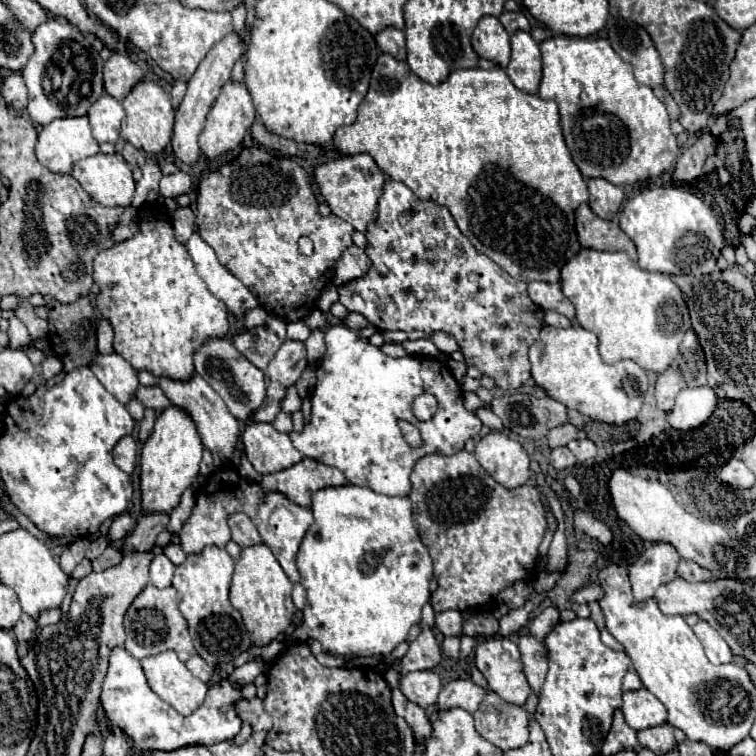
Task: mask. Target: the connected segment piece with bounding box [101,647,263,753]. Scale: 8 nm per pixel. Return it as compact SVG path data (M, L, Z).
M117 647L109 657L109 671L103 683L101 703L109 721L121 727L131 737L133 749L137 753L175 751L179 747L189 747L189 745L213 745L213 743L229 741L239 733L241 719L235 711L235 703L243 695L241 695L241 689L237 689L237 685L245 687L247 683L253 683L253 679L261 675L261 665L263 665L263 659L255 657L243 667L237 667L227 679L221 679L219 683L209 687L205 701L195 709L195 713L191 713L189 717L183 717L151 691L151 687L147 685L145 673L141 669L141 663L135 657L131 657L123 647Z

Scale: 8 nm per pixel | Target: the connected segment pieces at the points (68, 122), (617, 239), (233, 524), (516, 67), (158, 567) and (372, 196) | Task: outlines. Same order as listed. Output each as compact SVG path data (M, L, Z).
M87 117L55 119L39 131L37 159L53 173L71 175L73 165L79 159L99 153L99 143L91 135Z
M587 203L577 209L577 235L581 247L597 251L627 251L631 261L637 263L635 243L621 231L619 223L595 217Z
M235 513L229 517L229 527L231 527L231 535L233 535L233 541L239 545L239 547L253 547L253 545L261 545L263 539L259 535L259 531L255 529L253 521L243 515L243 513Z
M519 31L511 35L511 61L505 71L517 89L537 93L541 83L541 53L529 33Z
M157 551L149 565L149 583L159 589L169 587L173 579L173 571L175 571L175 565L161 551Z
M355 155L355 157L341 157L315 167L315 181L331 211L337 217L345 219L347 223L351 223L357 231L365 233L367 225L377 217L377 201L383 193L387 175L377 167L371 155Z

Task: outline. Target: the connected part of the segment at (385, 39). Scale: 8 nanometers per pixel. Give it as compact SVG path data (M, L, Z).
M387 27L381 33L377 33L375 41L383 53L393 55L399 61L405 61L405 33L403 31L395 27Z

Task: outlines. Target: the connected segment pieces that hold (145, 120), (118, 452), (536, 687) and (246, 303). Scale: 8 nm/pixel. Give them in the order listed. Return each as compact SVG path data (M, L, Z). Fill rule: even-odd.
M141 81L123 99L123 109L125 109L125 119L121 125L121 137L129 141L133 147L143 149L145 153L161 153L171 141L173 119L175 119L175 111L171 107L171 101L165 89L153 81Z
M123 437L115 449L113 449L113 459L115 459L115 465L119 469L123 469L125 473L133 473L135 469L135 461L137 461L137 447L135 447L135 441L133 437Z
M523 635L517 641L521 659L523 659L523 669L527 675L527 681L535 693L541 691L541 685L545 683L547 675L547 649L543 641L537 641L533 635Z
M197 231L189 237L185 249L189 251L197 273L207 283L209 291L223 301L235 317L243 317L247 311L259 305L255 295L217 261L215 251L199 237Z

